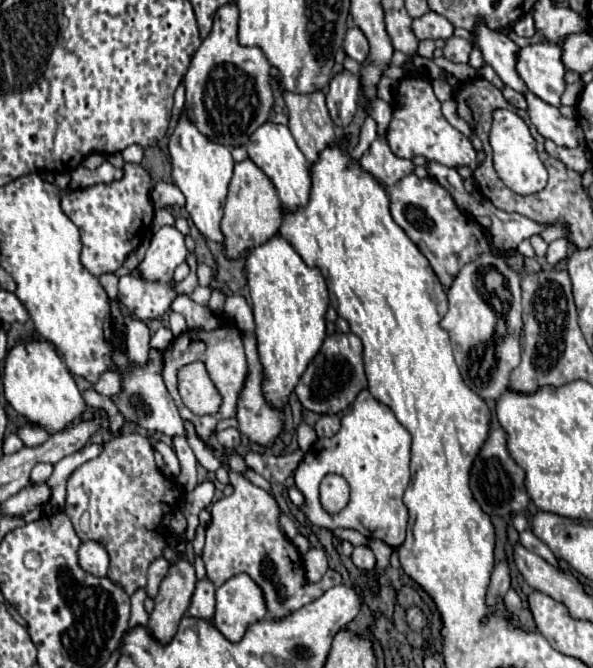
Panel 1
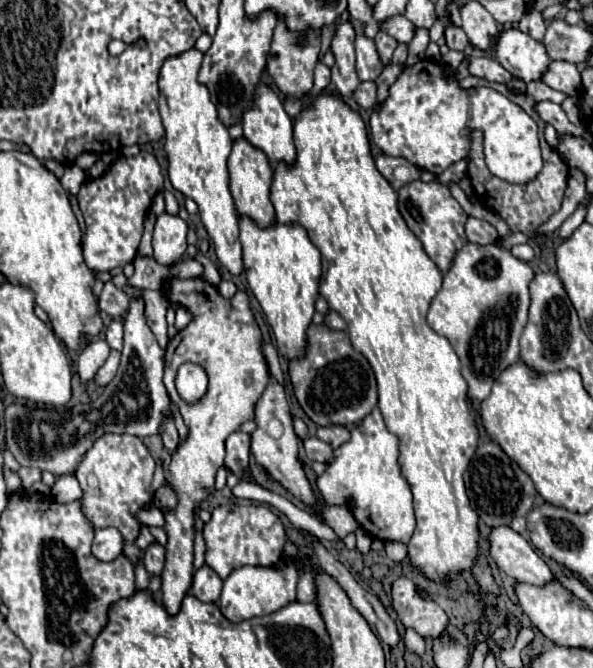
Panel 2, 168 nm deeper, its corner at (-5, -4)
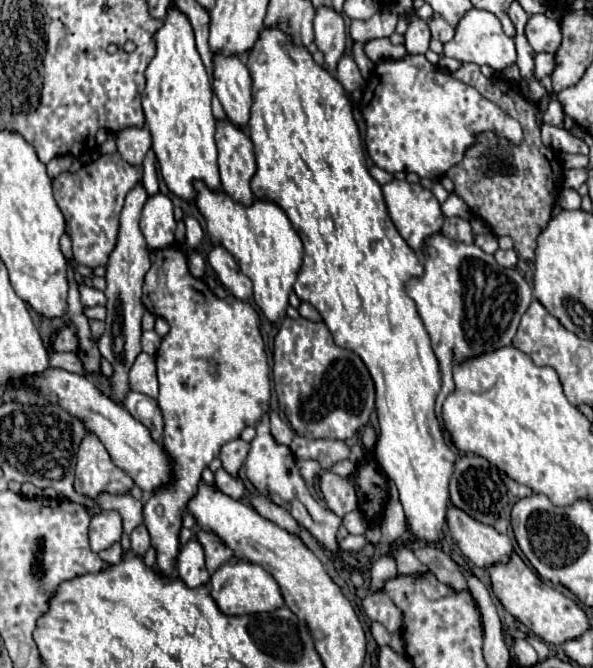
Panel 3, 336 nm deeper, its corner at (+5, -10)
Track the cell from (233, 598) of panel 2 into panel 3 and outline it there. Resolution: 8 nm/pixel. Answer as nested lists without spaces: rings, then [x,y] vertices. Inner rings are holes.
[[[229,560],[223,566],[219,566],[209,580],[211,596],[215,598],[217,606],[221,612],[231,614],[231,616],[241,616],[241,614],[261,614],[261,612],[273,612],[285,604],[281,590],[273,576],[265,572],[261,566],[243,562],[243,560]]]

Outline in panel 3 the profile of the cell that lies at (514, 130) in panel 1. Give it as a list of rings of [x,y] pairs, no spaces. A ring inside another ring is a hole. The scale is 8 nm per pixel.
[[[405,54],[399,60],[379,62],[375,66],[375,74],[371,82],[363,90],[363,100],[367,100],[361,108],[361,114],[367,122],[367,138],[365,138],[367,152],[379,168],[391,174],[415,172],[421,178],[439,180],[453,164],[461,160],[465,148],[473,144],[475,134],[483,130],[493,130],[515,144],[519,144],[523,138],[523,132],[517,120],[507,116],[497,104],[483,98],[473,86],[453,78],[447,70],[433,66],[423,54],[415,54],[415,56]]]

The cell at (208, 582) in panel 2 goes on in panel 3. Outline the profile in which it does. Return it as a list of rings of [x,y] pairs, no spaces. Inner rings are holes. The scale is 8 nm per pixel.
[[[195,536],[185,546],[179,548],[175,562],[177,562],[177,574],[191,588],[205,586],[209,582],[209,572],[205,568],[205,550]]]

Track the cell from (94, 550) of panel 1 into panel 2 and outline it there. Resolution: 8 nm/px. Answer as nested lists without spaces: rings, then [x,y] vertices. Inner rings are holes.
[[[115,528],[95,530],[93,540],[93,556],[101,562],[113,562],[123,550],[123,538]]]

